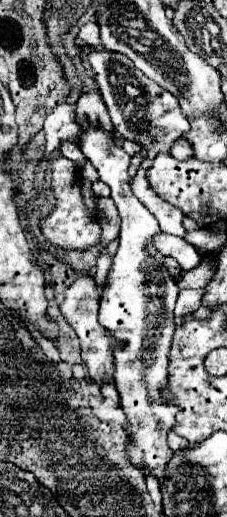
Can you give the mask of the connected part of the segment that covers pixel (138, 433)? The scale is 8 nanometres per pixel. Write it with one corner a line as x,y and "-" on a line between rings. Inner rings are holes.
89,127
89,131
83,131
81,137
85,139
85,141
79,141
81,151
93,163
93,167
99,171
99,179
109,185
111,199
115,201
115,205
119,209
119,215
121,215
119,249
117,249
115,259
113,259
113,271
109,275
109,283
107,283
107,287
103,291
103,297
101,297
99,323
117,341
113,379
115,379
115,387
119,391
121,409
123,409
123,413
127,417
127,423
129,423
129,437
127,437
127,445
125,445
125,455
131,461
131,465
135,465
141,471
149,471
149,475
163,481
163,477
167,477
165,467
173,457
173,451
167,445
167,433
175,427
175,415
177,415
177,409
175,409
171,397
167,397
165,393
169,391
169,387
167,387
167,365
169,365
171,339
173,339
173,333
175,333
173,309
175,309
179,289
175,285
175,279
169,275
167,267
163,265
165,257
153,245
153,237
157,233
161,233
159,223
149,213
149,209
131,191
129,173
127,173
131,157
123,151
123,147
119,147
115,143
115,137
111,133
107,133
107,131
103,131
101,127
97,127
97,129

